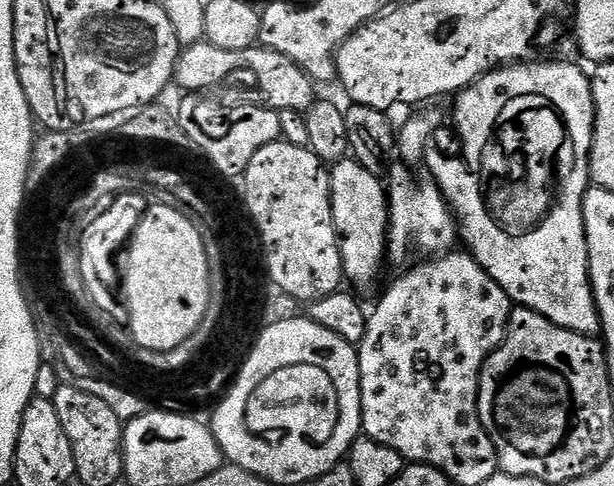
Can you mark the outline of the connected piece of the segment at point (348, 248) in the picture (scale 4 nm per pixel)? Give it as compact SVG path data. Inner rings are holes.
M353 159L334 162L329 172L331 174L333 223L339 236L343 276L348 282L352 281L356 285L354 286L356 290L367 289L378 279L379 272L383 269L383 261L385 265L388 260L387 190L380 174L365 171L365 167L361 167L361 163Z

